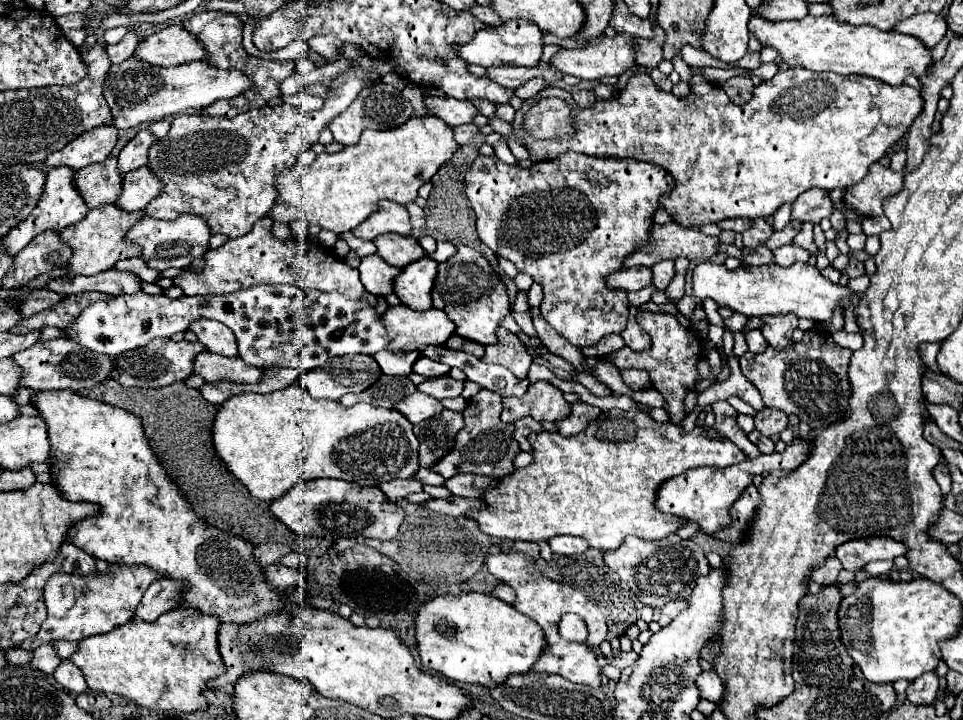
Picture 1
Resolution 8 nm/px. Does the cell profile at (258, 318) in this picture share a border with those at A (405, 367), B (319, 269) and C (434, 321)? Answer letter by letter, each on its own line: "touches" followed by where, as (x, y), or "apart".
A: touches (381, 351)
B: touches (285, 283)
C: touches (386, 332)

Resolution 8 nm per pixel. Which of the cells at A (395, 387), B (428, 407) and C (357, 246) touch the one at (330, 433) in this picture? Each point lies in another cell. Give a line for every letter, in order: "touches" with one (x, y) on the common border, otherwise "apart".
A: touches (376, 406)
B: touches (404, 416)
C: apart

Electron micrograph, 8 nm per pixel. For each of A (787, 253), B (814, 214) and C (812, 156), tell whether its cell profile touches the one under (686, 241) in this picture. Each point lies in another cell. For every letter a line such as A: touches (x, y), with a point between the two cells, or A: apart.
A: apart
B: apart
C: touches (684, 225)

